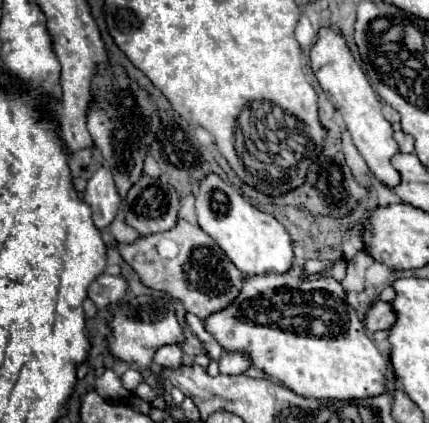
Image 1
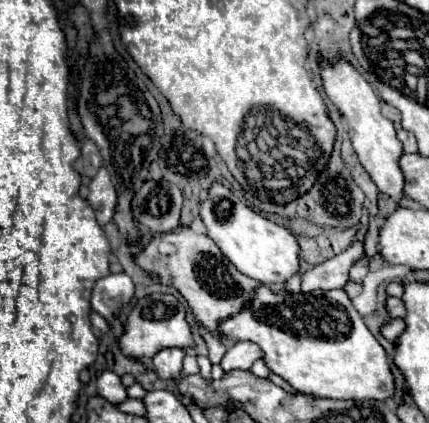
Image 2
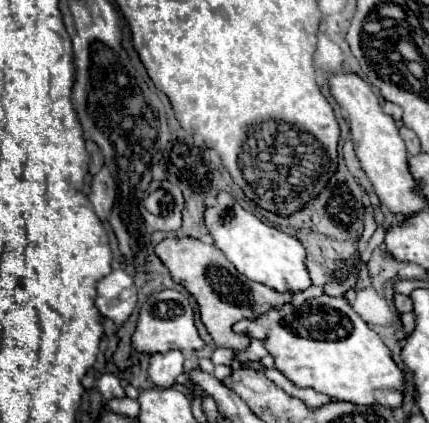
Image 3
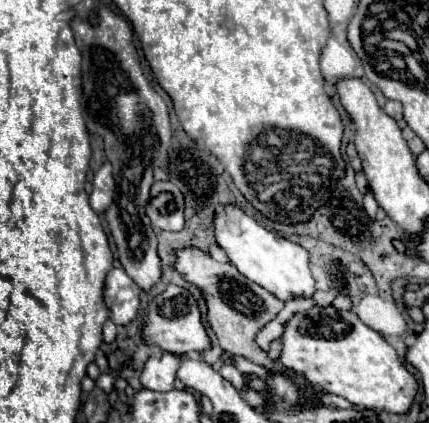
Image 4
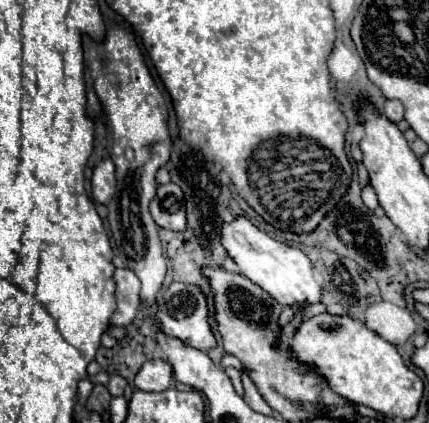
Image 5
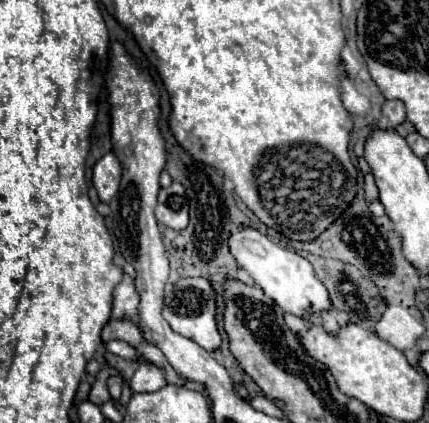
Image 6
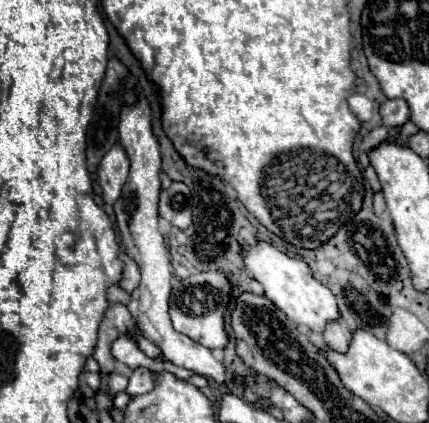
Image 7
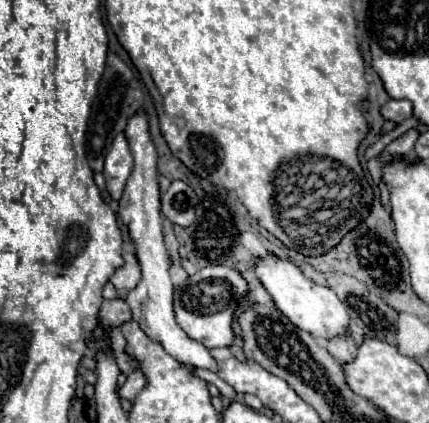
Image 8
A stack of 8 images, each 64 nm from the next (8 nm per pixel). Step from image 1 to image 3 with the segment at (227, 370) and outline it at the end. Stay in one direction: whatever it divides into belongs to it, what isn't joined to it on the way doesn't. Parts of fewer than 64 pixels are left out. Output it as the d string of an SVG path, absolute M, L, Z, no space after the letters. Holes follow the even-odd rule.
M250 340L250 344L246 346L246 348L242 348L242 350L236 350L234 352L234 356L236 356L236 360L240 362L240 364L250 364L250 362L258 362L260 358L264 358L268 352L266 352L266 348L260 344L260 340Z

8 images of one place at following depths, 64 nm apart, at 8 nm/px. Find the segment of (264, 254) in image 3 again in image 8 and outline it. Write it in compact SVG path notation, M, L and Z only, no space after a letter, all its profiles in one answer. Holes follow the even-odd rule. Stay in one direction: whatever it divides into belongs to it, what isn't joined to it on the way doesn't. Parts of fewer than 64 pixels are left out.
M266 254L266 256L260 256L254 260L254 272L256 272L258 280L262 282L262 286L268 290L268 294L272 296L276 308L292 324L298 326L298 336L306 336L306 346L310 346L312 342L314 342L314 346L316 344L322 346L320 342L324 339L313 336L332 338L332 336L348 330L348 314L346 314L344 304L338 300L338 296L330 288L318 286L310 278L306 278L304 272L294 262L280 258L276 254Z

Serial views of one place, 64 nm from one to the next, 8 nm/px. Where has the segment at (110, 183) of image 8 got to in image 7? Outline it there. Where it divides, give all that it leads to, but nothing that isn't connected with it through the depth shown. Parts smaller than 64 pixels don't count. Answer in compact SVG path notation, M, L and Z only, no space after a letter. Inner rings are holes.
M118 144L102 158L98 166L98 186L102 188L102 198L106 204L114 204L118 200L124 180L128 176L128 168L128 158Z

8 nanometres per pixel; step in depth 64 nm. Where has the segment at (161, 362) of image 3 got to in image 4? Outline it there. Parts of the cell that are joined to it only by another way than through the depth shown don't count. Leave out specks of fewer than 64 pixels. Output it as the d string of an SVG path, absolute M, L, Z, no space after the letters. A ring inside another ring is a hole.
M178 354L152 356L142 370L142 376L140 376L142 386L148 390L158 390L158 392L172 390L180 362L182 360Z

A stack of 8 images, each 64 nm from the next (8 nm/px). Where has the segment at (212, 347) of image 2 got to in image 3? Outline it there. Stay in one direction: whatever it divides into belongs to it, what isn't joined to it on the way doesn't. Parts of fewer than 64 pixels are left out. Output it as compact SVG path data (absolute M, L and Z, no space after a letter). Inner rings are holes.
M216 348L212 354L212 362L214 364L232 364L232 368L244 368L242 364L238 364L234 360L234 354L230 348Z

